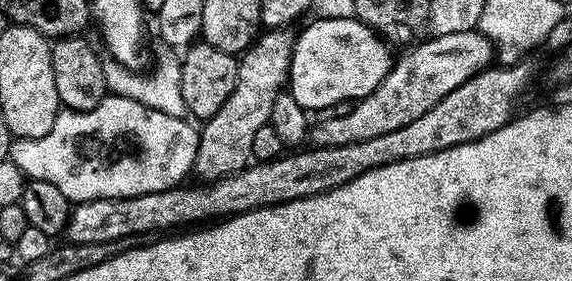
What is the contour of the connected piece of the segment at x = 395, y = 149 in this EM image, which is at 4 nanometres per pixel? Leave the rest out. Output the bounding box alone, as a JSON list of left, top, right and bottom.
[64,61,534,245]

